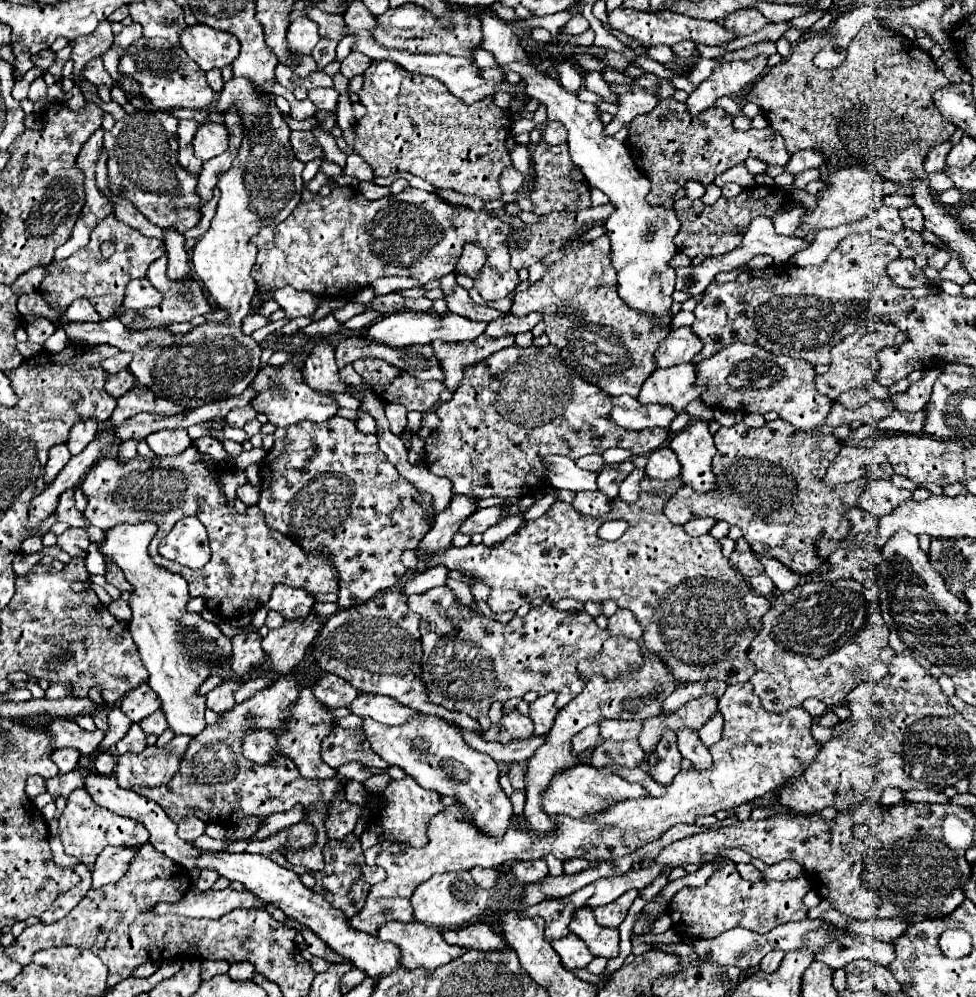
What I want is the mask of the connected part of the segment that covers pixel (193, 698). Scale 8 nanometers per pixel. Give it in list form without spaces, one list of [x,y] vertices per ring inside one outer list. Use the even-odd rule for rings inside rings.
[[[152,522],[140,524],[120,524],[112,530],[104,530],[106,538],[98,546],[104,558],[112,560],[132,584],[130,592],[130,608],[132,620],[128,624],[134,644],[138,646],[140,660],[150,674],[148,686],[160,698],[170,730],[174,736],[196,736],[206,728],[204,720],[204,698],[198,696],[198,688],[204,684],[208,676],[212,676],[216,662],[222,658],[230,658],[232,636],[220,632],[214,622],[204,620],[196,612],[188,612],[186,604],[192,600],[188,592],[188,582],[180,574],[172,574],[162,566],[154,566],[148,544],[154,538],[158,526]],[[186,640],[192,640],[192,646],[186,646]]]

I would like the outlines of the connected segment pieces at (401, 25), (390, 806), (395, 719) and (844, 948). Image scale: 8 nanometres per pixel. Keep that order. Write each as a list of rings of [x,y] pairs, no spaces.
[[[404,4],[400,8],[390,8],[384,16],[376,18],[378,26],[370,32],[376,42],[380,42],[386,48],[394,48],[394,50],[412,50],[412,54],[452,54],[452,56],[464,56],[470,58],[472,48],[476,48],[482,40],[482,30],[480,30],[480,22],[474,16],[468,16],[468,12],[456,8],[452,10],[452,22],[456,24],[452,30],[444,30],[434,16],[416,6],[416,4]]]
[[[412,776],[404,780],[390,780],[388,788],[384,790],[384,808],[382,808],[382,828],[384,838],[394,844],[408,844],[414,848],[422,848],[428,844],[428,822],[444,810],[442,798],[438,792],[424,790]]]
[[[360,694],[352,706],[348,706],[354,714],[358,714],[360,718],[370,716],[380,724],[388,724],[388,726],[402,726],[404,722],[408,722],[408,718],[414,716],[424,716],[418,710],[410,710],[408,706],[400,706],[400,702],[396,702],[394,698],[388,696],[380,696],[380,694]]]
[[[840,938],[824,946],[820,954],[816,954],[816,960],[828,962],[834,970],[844,968],[848,962],[868,958],[872,962],[878,962],[882,966],[888,966],[894,960],[894,946],[880,942],[876,938]]]

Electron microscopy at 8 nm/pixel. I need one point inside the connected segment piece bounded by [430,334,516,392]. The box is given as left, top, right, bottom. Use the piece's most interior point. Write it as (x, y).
(454, 358)

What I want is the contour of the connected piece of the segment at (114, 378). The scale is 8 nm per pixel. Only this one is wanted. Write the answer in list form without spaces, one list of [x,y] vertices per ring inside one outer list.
[[[120,370],[116,374],[108,374],[106,378],[106,392],[114,398],[120,398],[134,386],[134,378],[130,370]]]

